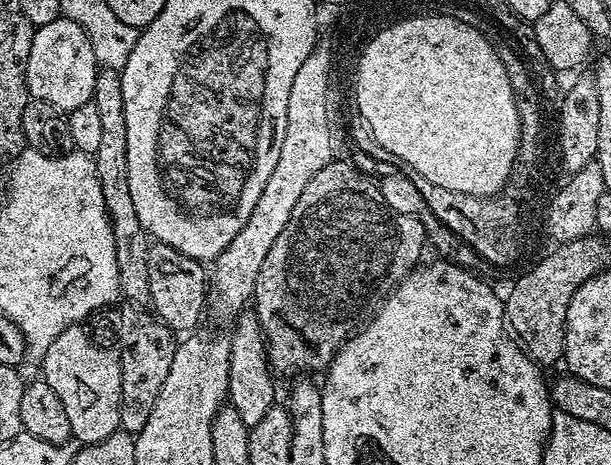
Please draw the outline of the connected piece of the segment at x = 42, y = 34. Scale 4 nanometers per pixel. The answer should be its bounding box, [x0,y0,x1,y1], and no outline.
[26,16,97,112]

